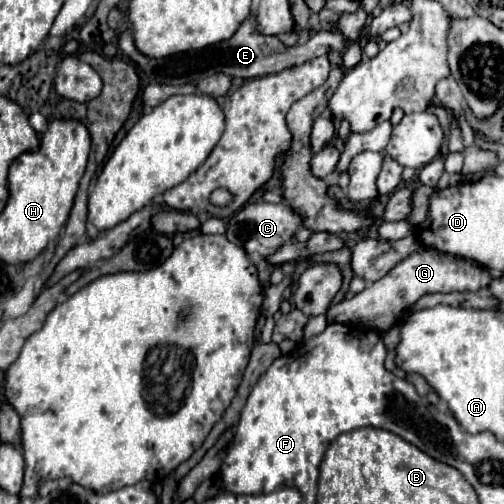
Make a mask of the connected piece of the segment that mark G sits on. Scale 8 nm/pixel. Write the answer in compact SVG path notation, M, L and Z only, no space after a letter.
M424 248L420 252L414 252L400 264L396 264L384 278L378 282L366 286L360 294L354 298L344 298L338 304L332 304L326 312L328 322L356 322L356 320L398 320L406 308L410 310L416 300L420 300L426 294L436 294L436 292L478 292L488 288L492 282L492 276L488 270L472 260L464 260L452 254L438 252L434 248Z

